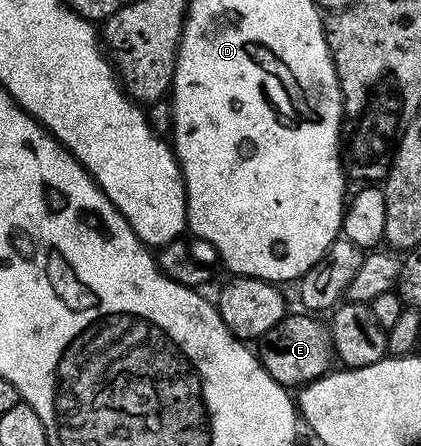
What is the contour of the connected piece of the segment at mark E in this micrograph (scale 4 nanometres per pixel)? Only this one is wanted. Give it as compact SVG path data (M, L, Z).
M305 311L296 312L290 312L277 324L277 328L271 333L273 342L259 353L261 366L271 375L271 379L275 379L290 391L324 377L335 365L328 328L324 324L320 325L316 316Z

